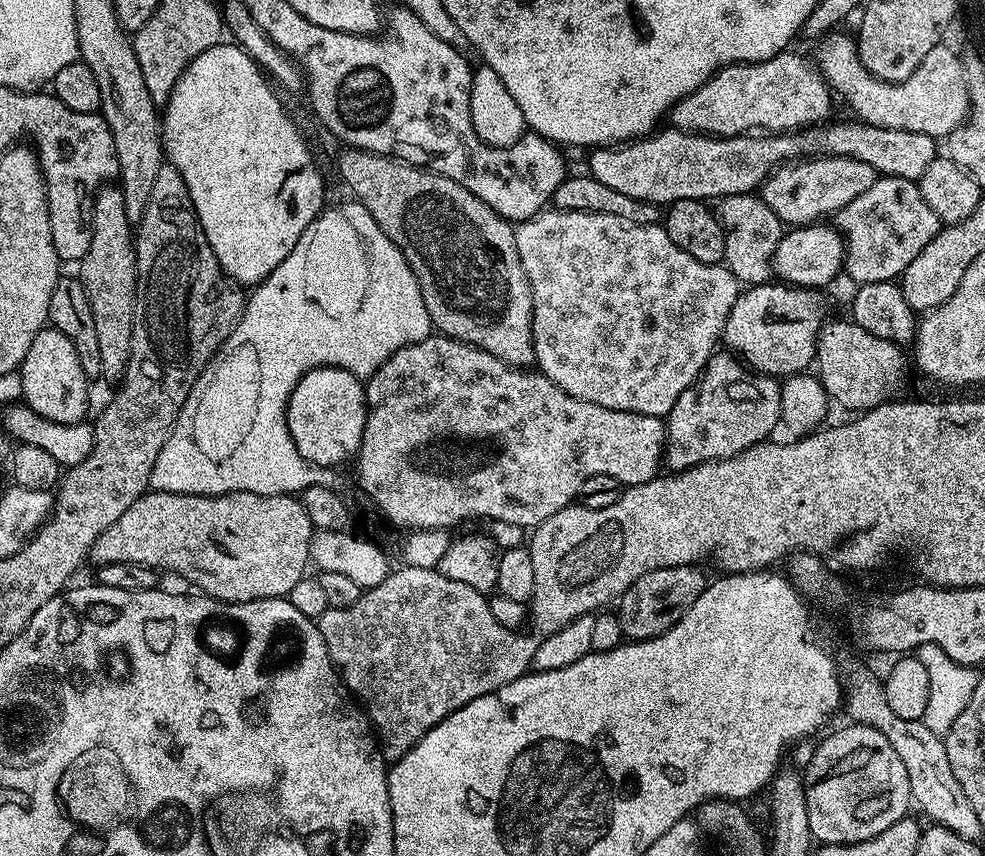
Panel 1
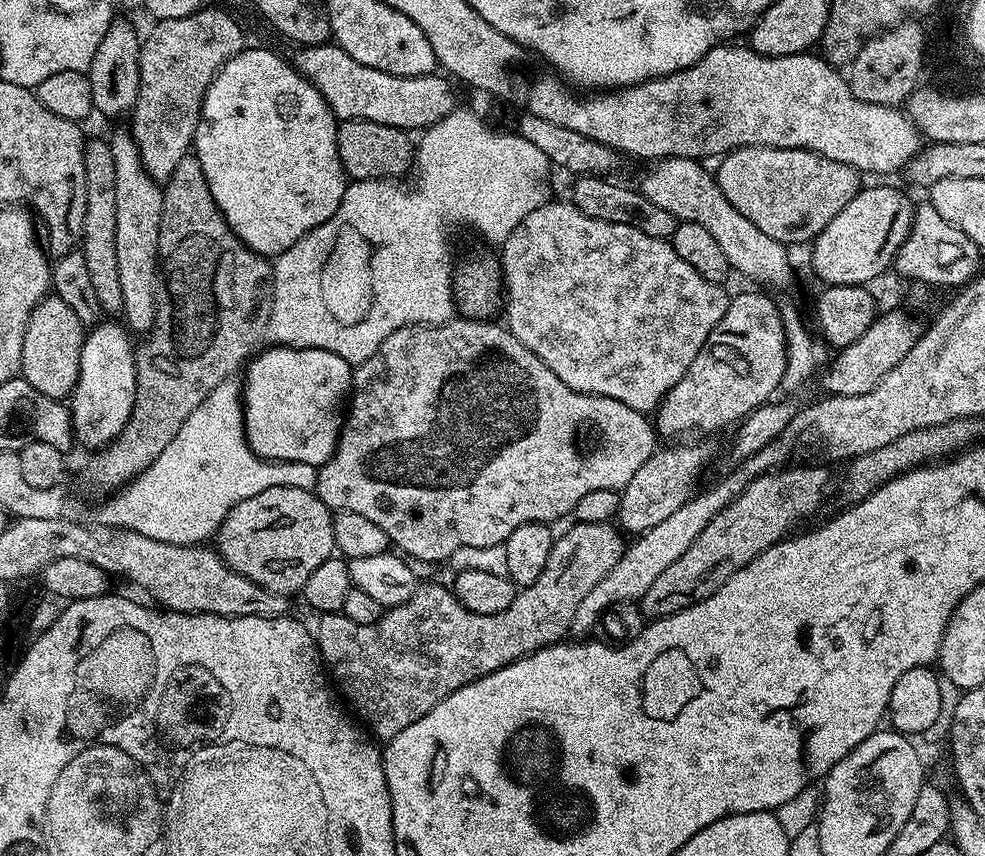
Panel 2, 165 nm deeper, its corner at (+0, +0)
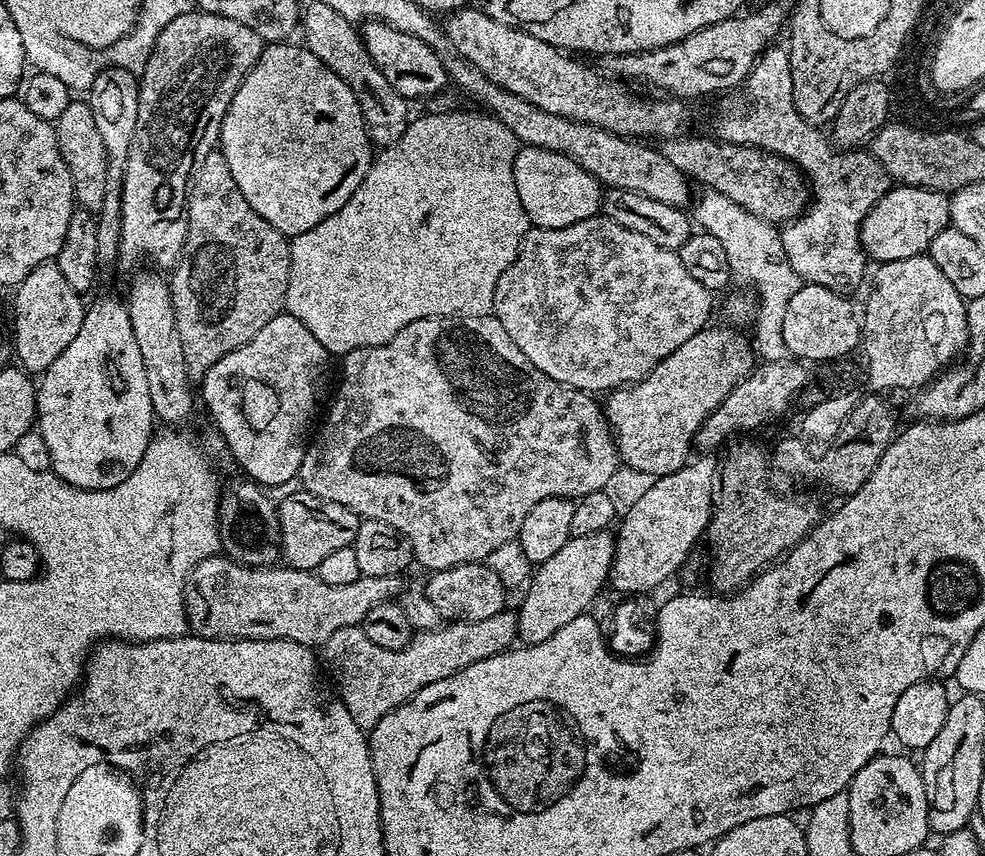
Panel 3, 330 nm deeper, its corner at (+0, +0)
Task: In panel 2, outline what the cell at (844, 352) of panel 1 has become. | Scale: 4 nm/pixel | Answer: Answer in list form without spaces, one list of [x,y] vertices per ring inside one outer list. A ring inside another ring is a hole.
[[[669,156],[667,160],[657,160],[651,165],[652,168],[638,183],[638,191],[654,206],[662,206],[670,214],[674,214],[677,222],[698,222],[718,241],[718,246],[726,253],[726,262],[730,262],[733,273],[745,276],[748,280],[757,280],[760,284],[788,284],[792,280],[792,260],[788,257],[789,249],[770,234],[765,234],[750,222],[750,218],[744,217],[739,210],[734,210],[734,205],[726,199],[726,194],[716,184],[716,177],[711,171],[704,169],[705,165],[698,160],[690,158],[678,158]]]

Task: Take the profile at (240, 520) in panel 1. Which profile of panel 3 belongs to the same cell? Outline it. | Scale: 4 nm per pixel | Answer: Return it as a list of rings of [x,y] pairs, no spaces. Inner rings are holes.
[[[306,491],[290,494],[290,498],[279,501],[280,554],[283,563],[290,568],[311,572],[334,550],[352,547],[362,521],[361,516],[338,502],[318,498]]]

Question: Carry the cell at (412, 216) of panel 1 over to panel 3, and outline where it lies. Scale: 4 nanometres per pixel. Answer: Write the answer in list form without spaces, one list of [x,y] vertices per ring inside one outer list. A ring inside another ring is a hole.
[[[322,2],[303,5],[298,28],[301,33],[304,31],[303,47],[308,48],[310,54],[318,58],[318,62],[334,70],[334,74],[338,74],[338,78],[342,78],[350,90],[354,90],[354,98],[358,98],[358,106],[362,106],[362,118],[373,145],[381,149],[398,142],[410,119],[410,104],[402,94],[398,94],[398,90],[394,90],[394,86],[390,86],[390,82],[386,82],[382,70],[374,66],[364,45],[361,29],[353,21],[338,14],[338,10]]]

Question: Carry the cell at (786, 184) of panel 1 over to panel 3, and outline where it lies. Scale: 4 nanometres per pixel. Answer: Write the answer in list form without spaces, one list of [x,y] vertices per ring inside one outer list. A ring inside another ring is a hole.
[[[681,134],[668,138],[659,145],[659,152],[689,181],[705,184],[705,189],[726,194],[730,202],[738,202],[759,220],[767,220],[773,226],[795,220],[808,206],[810,184],[803,172],[784,156],[775,156],[762,148],[751,148],[745,144],[726,144],[715,138]]]

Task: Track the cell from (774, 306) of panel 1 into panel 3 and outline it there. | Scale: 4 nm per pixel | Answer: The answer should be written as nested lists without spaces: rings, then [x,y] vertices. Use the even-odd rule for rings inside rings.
[[[709,326],[702,329],[694,334],[694,338],[690,338],[690,342],[682,342],[682,346],[674,350],[674,354],[662,358],[662,362],[658,362],[658,366],[654,366],[654,370],[650,370],[650,374],[643,376],[638,383],[614,388],[607,393],[602,404],[604,417],[612,427],[612,439],[616,441],[621,461],[625,465],[629,464],[634,471],[641,472],[647,478],[655,478],[674,474],[674,470],[689,463],[702,422],[720,405],[722,398],[730,394],[730,390],[734,390],[753,372],[753,341],[749,337],[747,340],[740,333],[743,331],[739,327],[723,327]]]

